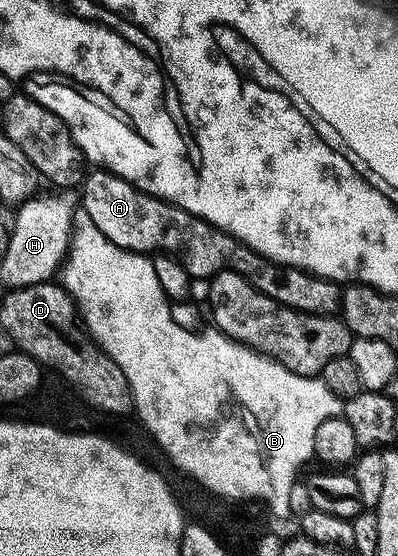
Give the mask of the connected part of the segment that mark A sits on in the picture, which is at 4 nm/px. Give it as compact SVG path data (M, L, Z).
M94 170L81 185L80 208L96 222L96 230L116 246L129 252L165 254L174 257L195 281L209 281L221 272L235 272L247 280L257 292L297 312L313 316L333 316L342 307L342 288L333 280L314 276L303 268L293 268L269 260L247 244L241 244L229 232L209 224L201 216L193 216L183 208L141 192L124 178L105 170Z

